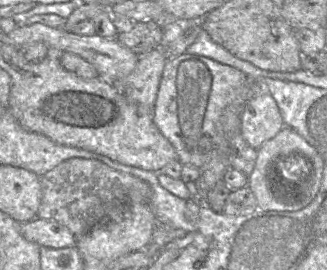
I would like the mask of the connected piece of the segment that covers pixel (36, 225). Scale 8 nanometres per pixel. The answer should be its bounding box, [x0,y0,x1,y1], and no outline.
[21,218,78,249]

